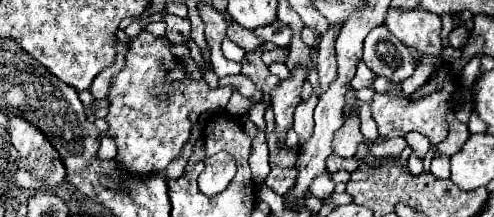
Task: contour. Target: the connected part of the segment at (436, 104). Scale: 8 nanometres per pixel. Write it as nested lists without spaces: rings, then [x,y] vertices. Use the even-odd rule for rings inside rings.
[[[440,67],[428,83],[424,83],[420,89],[416,89],[412,95],[404,97],[400,91],[400,85],[394,85],[394,91],[386,95],[378,95],[372,101],[372,117],[378,123],[378,131],[382,137],[398,137],[406,135],[408,131],[420,131],[430,137],[432,143],[440,143],[448,135],[448,125],[444,121],[444,111],[448,109],[454,93],[460,89],[458,79],[450,75],[448,67]]]

